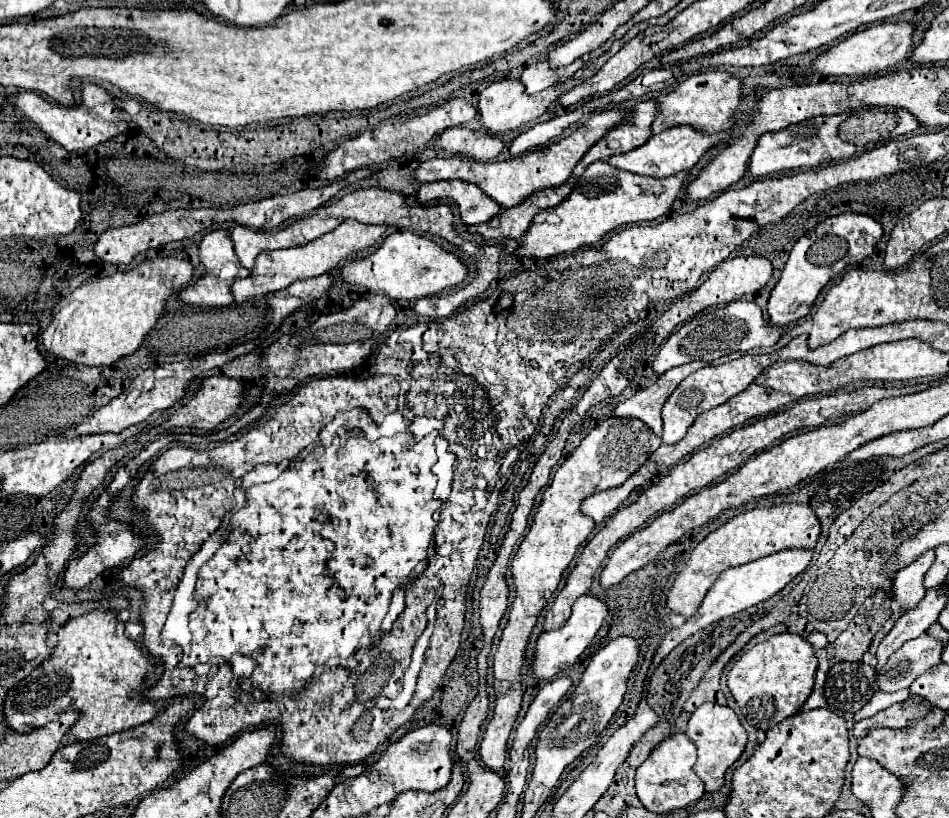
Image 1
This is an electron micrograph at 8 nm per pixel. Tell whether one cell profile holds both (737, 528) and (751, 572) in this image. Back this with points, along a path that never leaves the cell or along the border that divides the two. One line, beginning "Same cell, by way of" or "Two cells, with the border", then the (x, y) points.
Two cells, with the border (714, 585), (716, 579), (724, 571), (730, 569), (730, 567), (745, 565), (746, 563), (756, 561), (756, 559), (786, 550)

